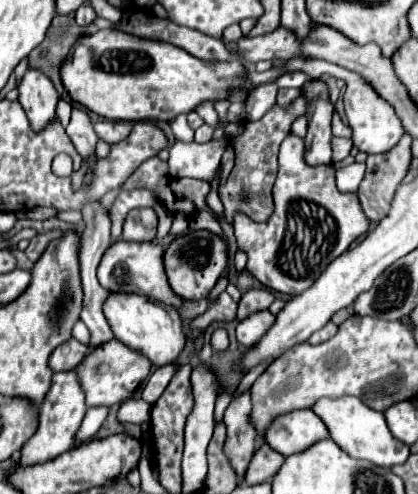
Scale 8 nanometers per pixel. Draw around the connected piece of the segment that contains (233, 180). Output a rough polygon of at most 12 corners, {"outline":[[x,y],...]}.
{"outline":[[299,96],[229,140],[219,196],[225,218],[273,214],[279,144],[305,114]]}

